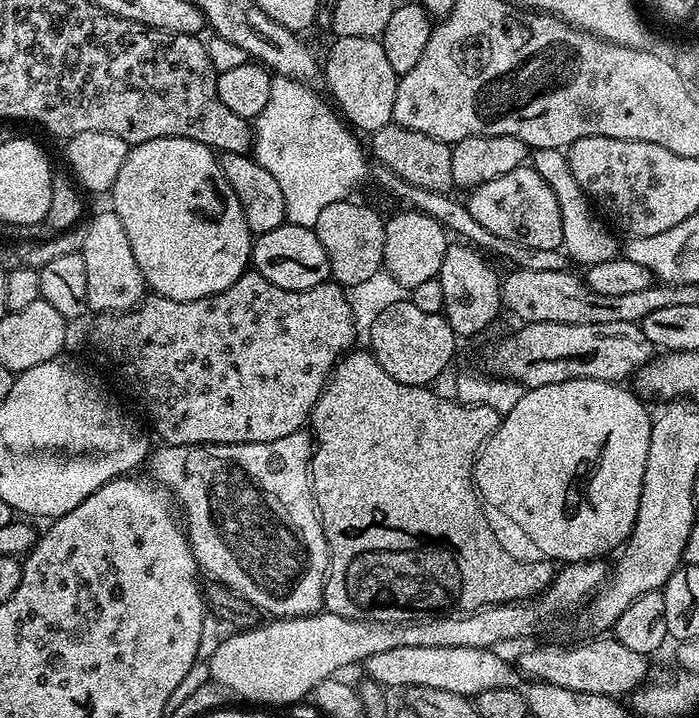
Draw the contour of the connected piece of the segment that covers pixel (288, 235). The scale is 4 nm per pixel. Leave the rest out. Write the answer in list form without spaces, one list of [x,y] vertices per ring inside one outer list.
[[[279,224],[274,230],[259,233],[252,241],[251,267],[266,282],[282,290],[310,290],[329,279],[327,252],[315,232],[306,226]]]

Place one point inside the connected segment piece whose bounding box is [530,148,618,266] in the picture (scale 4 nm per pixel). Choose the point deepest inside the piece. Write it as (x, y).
(585, 238)

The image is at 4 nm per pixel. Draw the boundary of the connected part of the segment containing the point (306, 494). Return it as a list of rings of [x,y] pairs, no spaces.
[[[301,430],[290,434],[286,438],[278,438],[274,442],[250,442],[249,444],[164,444],[160,446],[160,449],[151,453],[150,459],[147,461],[146,468],[149,468],[151,479],[155,480],[157,484],[163,484],[169,492],[172,493],[175,503],[178,505],[179,511],[182,513],[182,524],[188,533],[188,544],[192,548],[192,556],[195,558],[197,565],[201,569],[204,568],[213,576],[217,585],[226,587],[230,591],[236,593],[238,596],[244,597],[245,600],[249,600],[256,609],[261,613],[272,612],[273,617],[283,618],[285,616],[310,616],[313,612],[321,611],[324,608],[324,581],[328,578],[328,540],[324,537],[324,528],[320,525],[320,513],[316,511],[316,497],[312,495],[312,473],[310,471],[310,465],[312,462],[312,449],[314,447],[314,441],[307,431]]]

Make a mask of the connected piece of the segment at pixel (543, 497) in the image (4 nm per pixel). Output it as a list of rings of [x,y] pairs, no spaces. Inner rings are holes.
[[[567,380],[529,388],[514,410],[503,413],[496,433],[476,457],[472,478],[481,501],[517,524],[541,557],[561,565],[594,560],[611,548],[619,549],[632,533],[642,498],[646,454],[650,454],[653,417],[644,409],[645,401],[631,387],[624,387],[628,386],[611,380]]]

